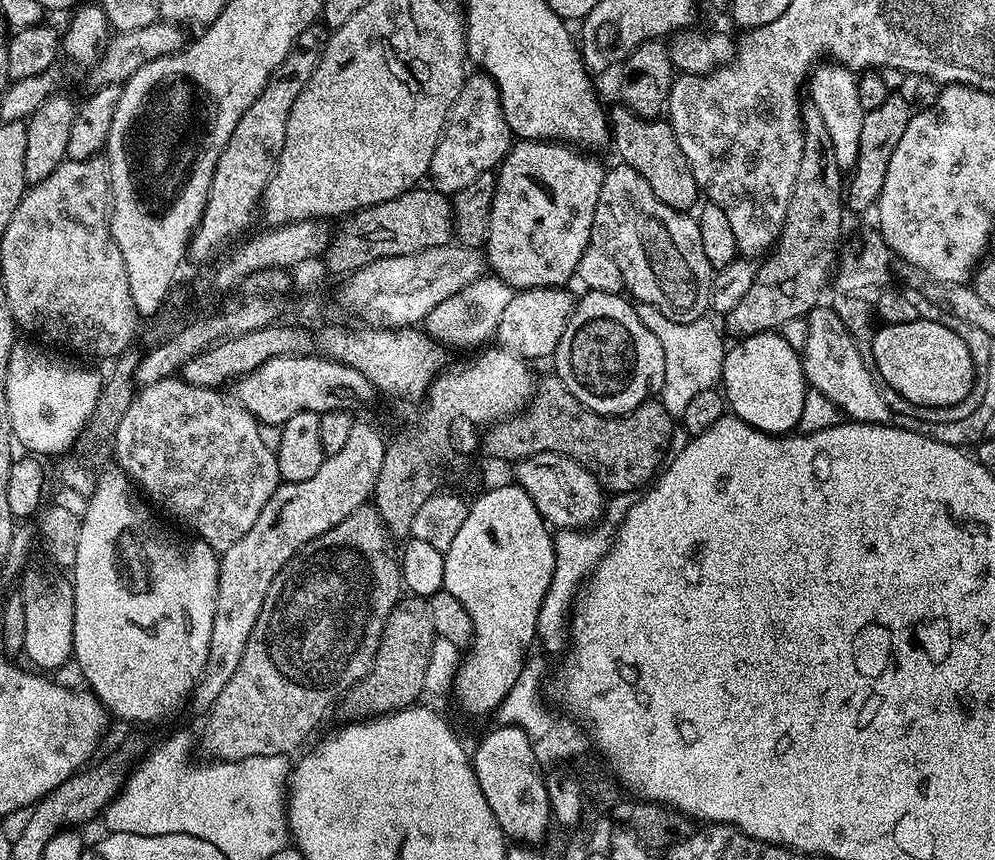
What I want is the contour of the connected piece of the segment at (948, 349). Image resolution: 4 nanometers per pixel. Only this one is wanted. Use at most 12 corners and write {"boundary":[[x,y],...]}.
{"boundary":[[919,318],[877,328],[870,360],[921,408],[970,394],[954,330]]}

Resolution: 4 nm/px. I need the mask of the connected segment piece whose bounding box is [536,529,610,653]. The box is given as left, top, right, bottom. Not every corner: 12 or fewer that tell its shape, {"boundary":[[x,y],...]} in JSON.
{"boundary":[[577,529],[555,533],[555,568],[539,607],[536,637],[568,646],[580,585],[609,549]]}

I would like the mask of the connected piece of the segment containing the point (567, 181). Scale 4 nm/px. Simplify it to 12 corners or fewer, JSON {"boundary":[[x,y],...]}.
{"boundary":[[517,139],[495,173],[491,275],[558,288],[592,243],[606,171]]}

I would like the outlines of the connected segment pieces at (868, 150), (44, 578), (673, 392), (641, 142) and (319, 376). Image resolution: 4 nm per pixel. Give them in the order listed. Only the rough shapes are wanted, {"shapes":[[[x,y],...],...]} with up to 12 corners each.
{"shapes":[[[889,94],[864,113],[858,162],[846,180],[849,213],[869,211],[913,115]],[[22,576],[23,655],[40,670],[73,659],[72,585]],[[637,303],[666,358],[659,403],[674,418],[724,374],[709,318],[670,322]],[[617,106],[610,144],[666,206],[701,195],[667,119]],[[319,354],[275,356],[235,381],[260,424],[352,410],[374,396],[358,370]]]}

